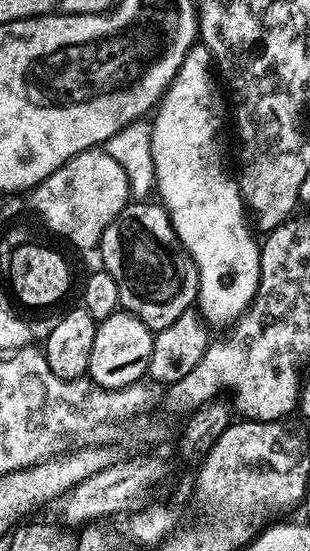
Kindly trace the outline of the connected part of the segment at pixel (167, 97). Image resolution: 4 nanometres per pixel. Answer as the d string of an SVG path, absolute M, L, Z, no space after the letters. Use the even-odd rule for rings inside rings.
M198 41L193 44L187 57L183 57L183 65L179 65L179 73L175 73L169 88L161 96L161 101L157 104L151 119L149 136L151 137L151 157L157 178L156 198L165 208L175 233L189 251L189 256L195 261L199 273L196 301L199 314L210 328L225 329L237 322L238 317L247 310L255 297L261 276L261 249L259 239L253 236L254 228L247 218L247 208L245 200L241 197L238 180L234 172L232 175L225 168L225 155L221 152L221 130L225 127L227 99L223 91L221 96L216 82L218 83L215 78L213 55L204 43Z

